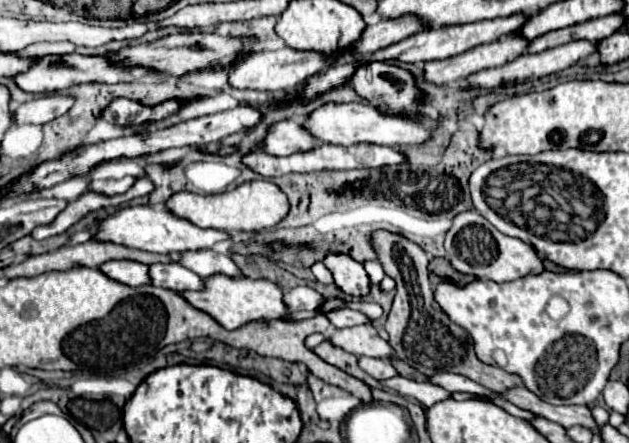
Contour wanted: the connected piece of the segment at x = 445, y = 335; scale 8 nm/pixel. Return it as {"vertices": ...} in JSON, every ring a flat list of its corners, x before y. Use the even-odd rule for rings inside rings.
{"vertices":[[376,230,372,232,372,248,384,268,384,274,396,282,394,304,384,328,390,336,388,344,394,348,400,360,404,360,424,376,432,376,434,372,454,372,498,394,506,392,510,386,522,386,522,380,516,374,506,374,506,370,498,366,486,366,478,362,478,358,474,358,474,348,466,330,454,326,454,322,450,322,450,318,446,318,446,314,438,310,428,278,430,256,418,244,400,234]]}

